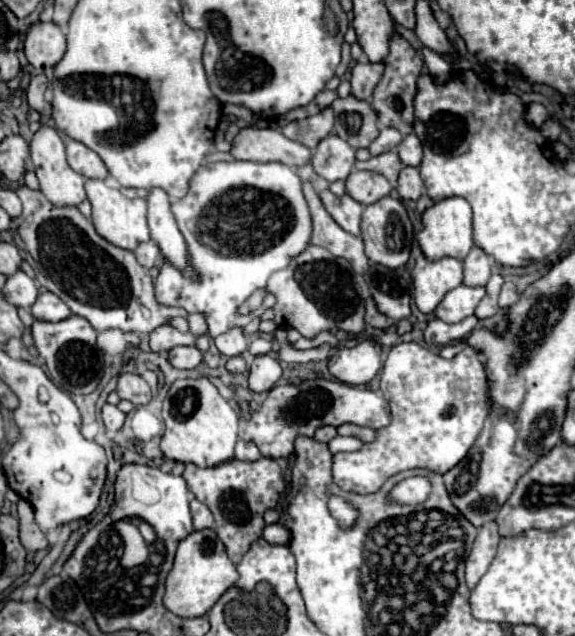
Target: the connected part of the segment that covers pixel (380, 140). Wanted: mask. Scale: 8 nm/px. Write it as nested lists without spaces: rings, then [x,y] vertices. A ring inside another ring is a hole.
[[[382,129],[380,135],[378,135],[378,137],[372,141],[372,145],[368,147],[368,151],[370,151],[370,155],[380,155],[380,153],[386,153],[386,151],[394,151],[400,141],[402,141],[400,131]]]

